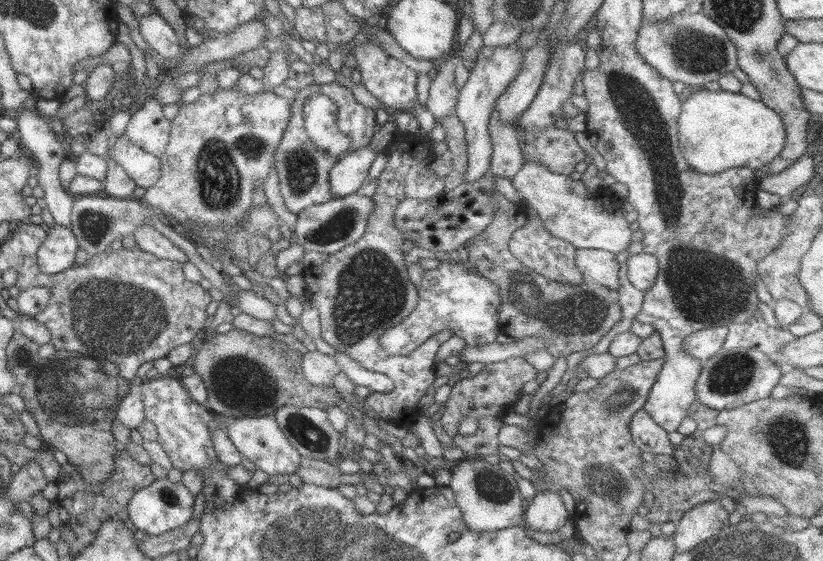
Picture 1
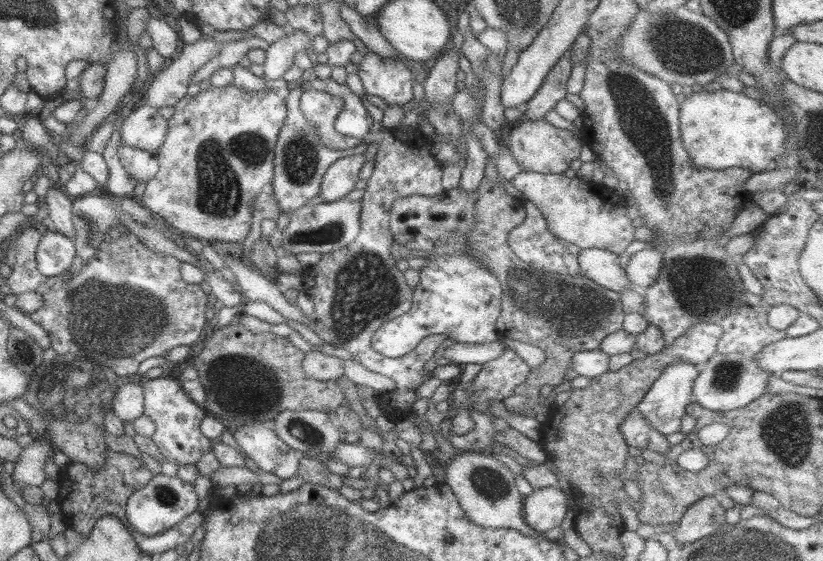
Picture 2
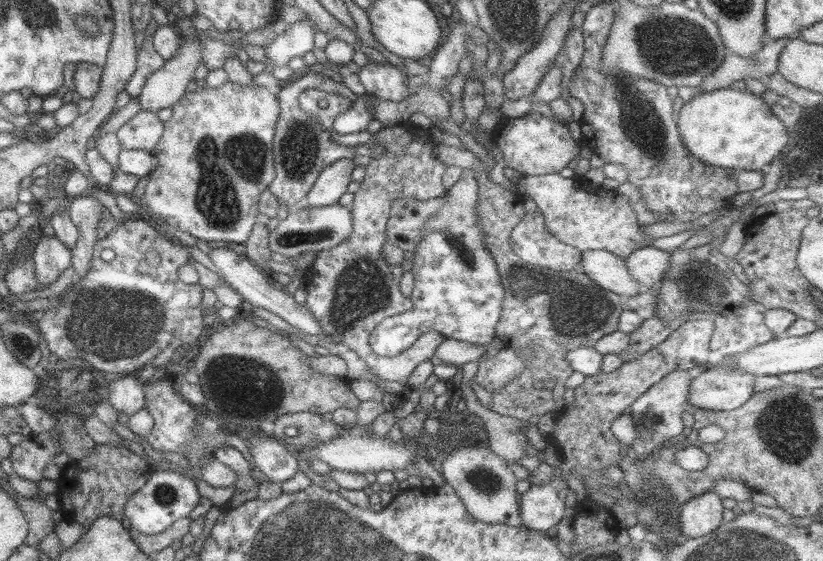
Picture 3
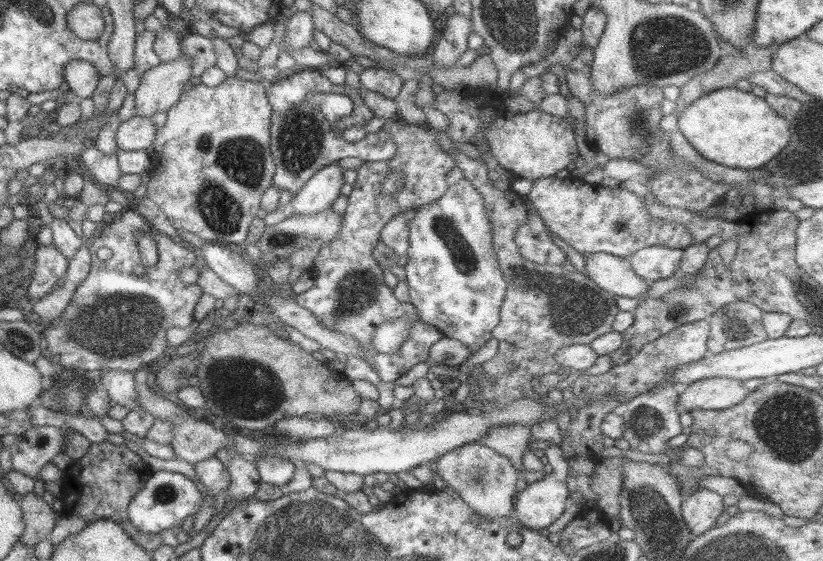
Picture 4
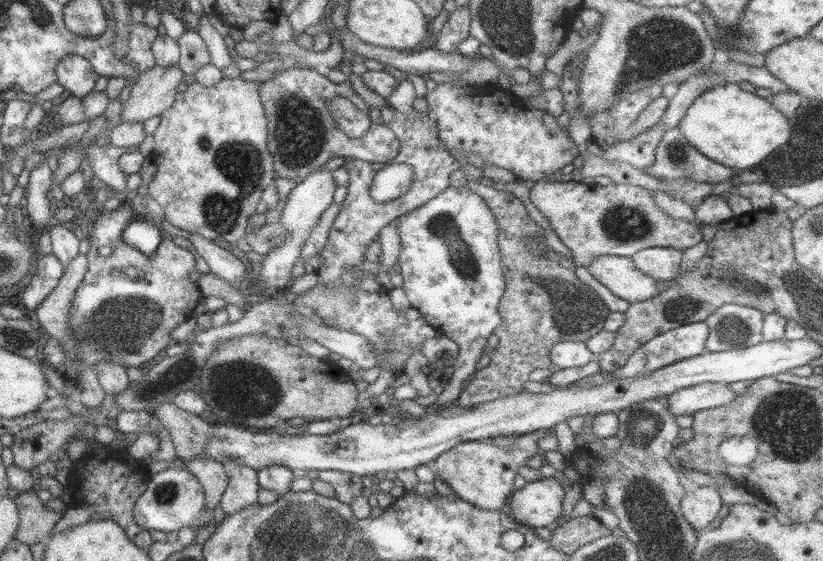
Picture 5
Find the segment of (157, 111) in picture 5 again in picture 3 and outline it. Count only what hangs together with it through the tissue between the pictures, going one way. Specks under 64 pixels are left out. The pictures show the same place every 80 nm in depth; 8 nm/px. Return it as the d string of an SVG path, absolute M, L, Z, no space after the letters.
M182 40L178 51L145 79L136 98L140 110L156 112L176 104L187 84L194 80L194 71L202 59L201 51L201 44Z

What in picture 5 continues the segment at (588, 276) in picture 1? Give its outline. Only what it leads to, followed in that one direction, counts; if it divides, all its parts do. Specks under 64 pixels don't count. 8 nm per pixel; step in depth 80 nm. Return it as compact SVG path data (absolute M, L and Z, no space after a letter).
M597 256L586 268L601 286L628 303L647 300L655 294L657 280L639 272L630 258Z

